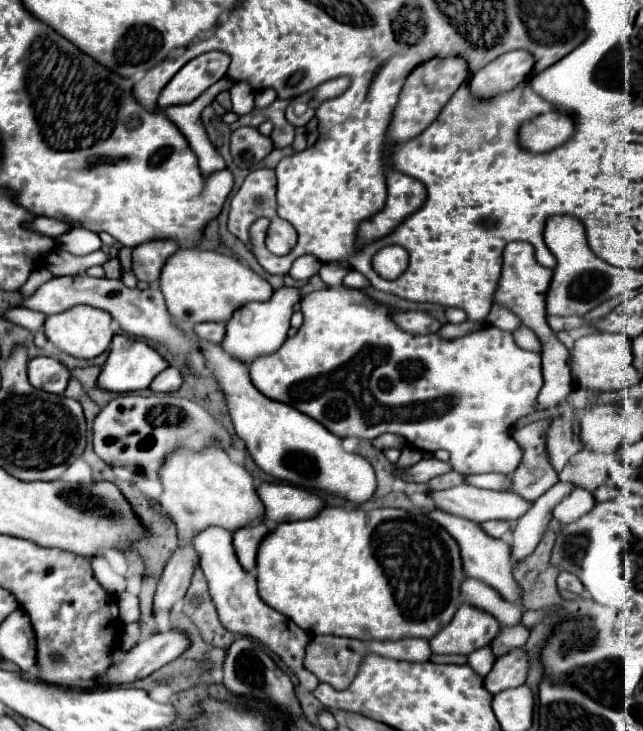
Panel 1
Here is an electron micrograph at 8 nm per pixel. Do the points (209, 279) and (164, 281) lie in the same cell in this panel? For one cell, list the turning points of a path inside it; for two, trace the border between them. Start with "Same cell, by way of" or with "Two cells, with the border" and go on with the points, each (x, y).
Same cell, by way of (187, 282)

